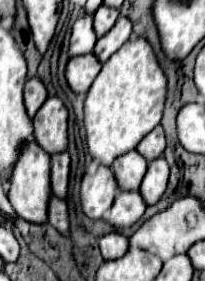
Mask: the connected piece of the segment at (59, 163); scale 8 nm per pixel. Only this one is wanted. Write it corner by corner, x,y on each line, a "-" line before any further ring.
54,154
52,156
52,192
58,198
66,198
68,194
68,176
70,176
70,154

